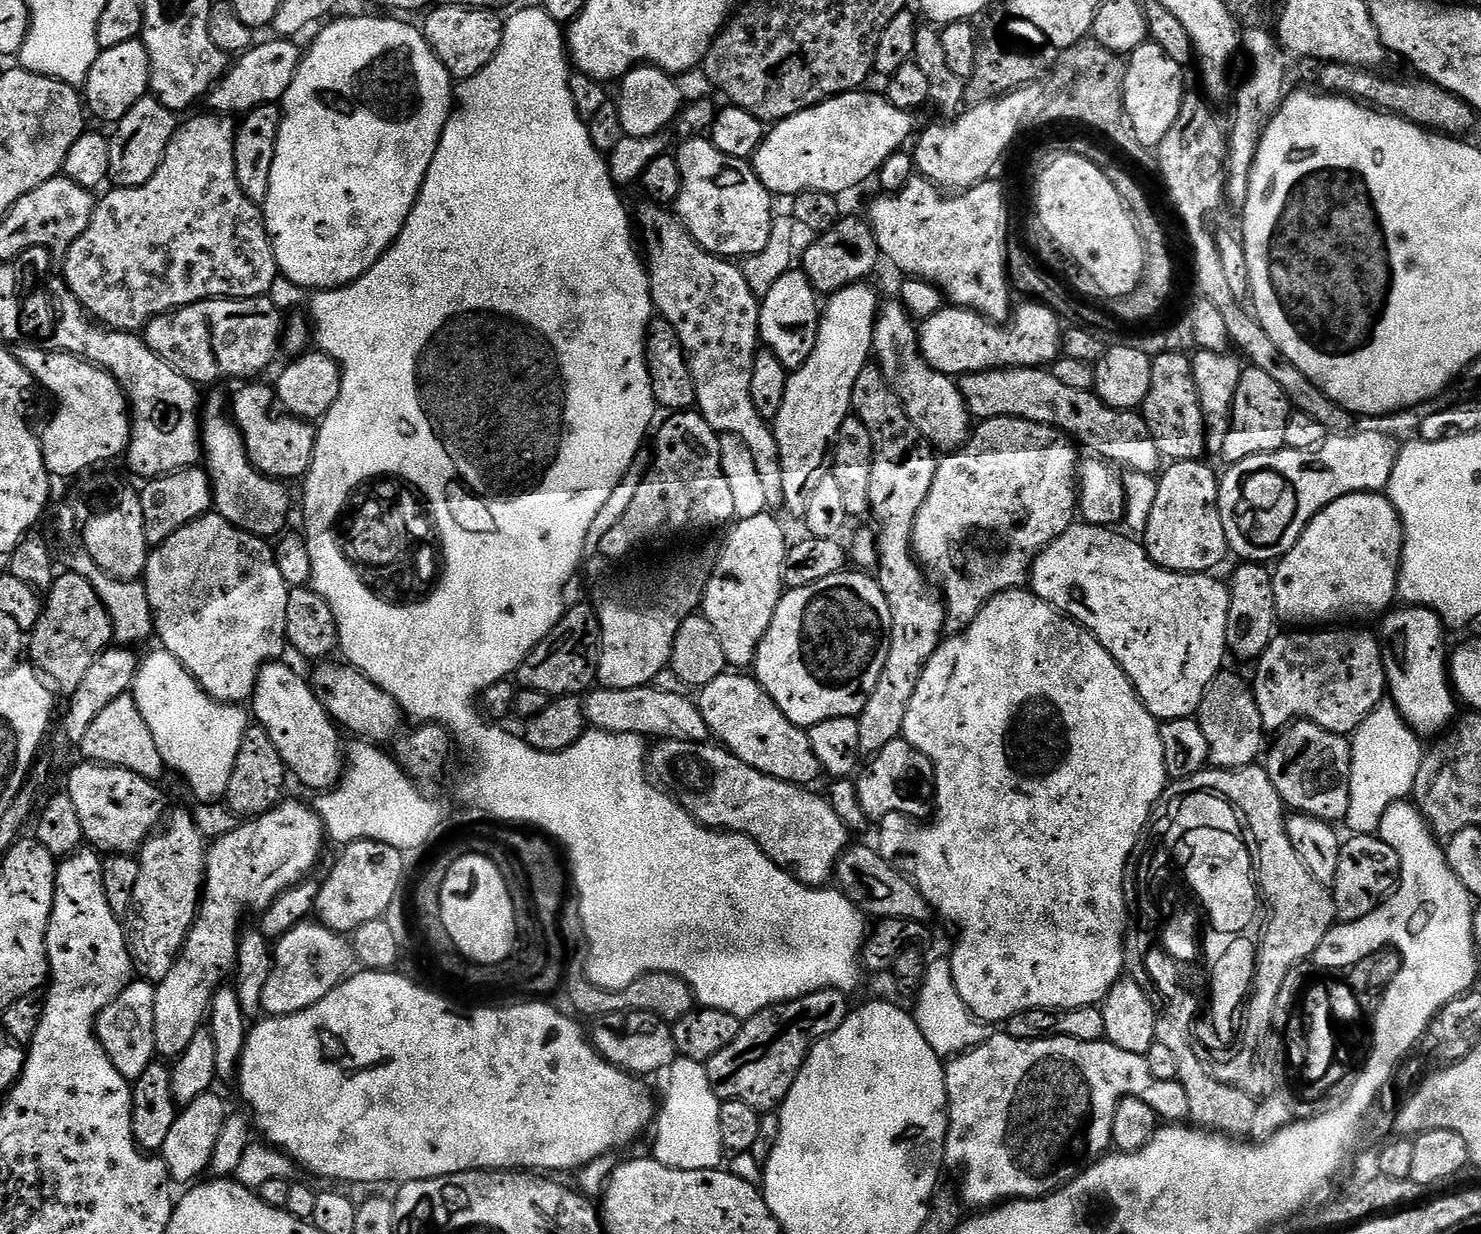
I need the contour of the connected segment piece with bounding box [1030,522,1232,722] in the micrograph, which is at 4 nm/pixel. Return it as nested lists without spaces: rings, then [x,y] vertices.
[[[1077,522],[1066,530],[1066,534],[1059,536],[1054,542],[1045,546],[1044,550],[1038,554],[1038,558],[1032,564],[1032,574],[1030,577],[1031,591],[1035,592],[1038,598],[1042,598],[1046,603],[1053,604],[1059,612],[1083,624],[1092,635],[1098,638],[1100,645],[1120,663],[1120,668],[1128,675],[1128,680],[1135,686],[1136,692],[1140,696],[1140,701],[1146,706],[1146,710],[1157,722],[1166,720],[1177,720],[1187,716],[1195,717],[1200,710],[1200,703],[1204,697],[1204,692],[1210,686],[1210,682],[1225,667],[1224,656],[1228,652],[1228,639],[1226,630],[1228,629],[1228,615],[1232,605],[1232,593],[1229,585],[1220,580],[1215,580],[1212,574],[1193,574],[1190,572],[1171,572],[1165,568],[1159,568],[1150,557],[1148,551],[1144,549],[1143,543],[1131,535],[1115,527],[1103,528],[1097,524],[1086,524]]]

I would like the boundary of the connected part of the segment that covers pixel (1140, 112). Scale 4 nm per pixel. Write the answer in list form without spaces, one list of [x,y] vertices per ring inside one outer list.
[[[1149,42],[1138,46],[1127,57],[1126,82],[1124,83],[1124,105],[1126,114],[1134,126],[1134,134],[1138,134],[1138,142],[1147,148],[1159,149],[1162,138],[1170,134],[1170,128],[1178,119],[1178,110],[1182,110],[1182,102],[1186,95],[1184,89],[1185,69],[1162,46]]]

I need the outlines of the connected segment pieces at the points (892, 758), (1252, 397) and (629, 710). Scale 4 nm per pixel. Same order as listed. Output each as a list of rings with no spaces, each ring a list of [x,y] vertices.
[[[901,738],[890,742],[890,746],[882,746],[882,750],[867,763],[868,769],[864,773],[861,771],[855,782],[858,802],[862,802],[862,810],[866,810],[869,821],[878,822],[886,818],[886,814],[904,812],[919,792],[931,797],[936,791],[936,771],[930,758],[926,758],[926,754],[922,754],[922,750],[915,748],[909,740]]]
[[[1248,366],[1240,373],[1238,390],[1234,394],[1232,403],[1232,421],[1230,422],[1230,434],[1226,434],[1226,442],[1222,445],[1219,455],[1225,460],[1225,465],[1231,466],[1242,462],[1242,458],[1250,458],[1254,454],[1266,454],[1276,452],[1284,447],[1286,442],[1286,422],[1294,411],[1293,404],[1288,400],[1282,386],[1274,382],[1265,370],[1260,370],[1253,366]]]
[[[600,686],[587,693],[583,705],[585,721],[598,732],[641,738],[652,736],[661,740],[692,740],[695,744],[705,743],[710,736],[706,718],[702,718],[699,703],[695,699],[687,700],[680,692],[659,692],[656,686],[630,690]]]

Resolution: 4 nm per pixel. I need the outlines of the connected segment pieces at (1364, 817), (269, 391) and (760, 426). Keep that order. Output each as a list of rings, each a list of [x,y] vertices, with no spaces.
[[[1382,702],[1351,733],[1352,765],[1350,766],[1350,806],[1346,817],[1348,832],[1370,836],[1380,831],[1386,810],[1399,800],[1412,795],[1414,778],[1426,751],[1421,737],[1415,734],[1391,702]]]
[[[260,382],[245,383],[241,387],[245,388],[230,400],[230,412],[244,436],[248,457],[251,458],[252,465],[264,476],[270,476],[281,482],[296,479],[299,481],[308,475],[308,468],[312,465],[312,455],[316,449],[317,425],[291,414],[272,416],[273,389],[269,385],[267,388],[264,384],[256,383]]]
[[[644,202],[640,213],[637,216],[635,213],[634,220],[639,227],[640,224],[644,227],[644,236],[648,239],[646,267],[648,285],[652,291],[652,307],[659,319],[670,322],[670,326],[678,330],[678,338],[682,342],[694,378],[696,408],[706,418],[706,422],[710,422],[715,432],[731,434],[746,442],[746,450],[754,454],[754,466],[758,466],[769,505],[779,505],[783,484],[776,433],[773,425],[762,419],[758,410],[754,410],[754,398],[750,398],[750,378],[754,374],[754,362],[760,344],[760,300],[751,292],[742,268],[731,259],[716,256],[698,246],[675,211],[653,202]]]

